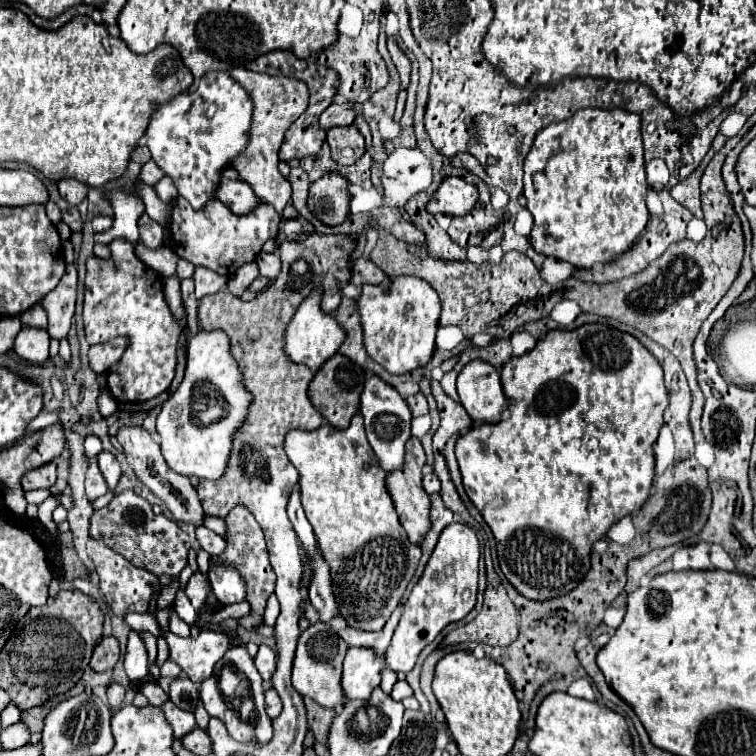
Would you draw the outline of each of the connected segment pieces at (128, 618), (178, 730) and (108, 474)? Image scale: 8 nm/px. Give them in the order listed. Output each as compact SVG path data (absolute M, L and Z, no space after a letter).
M126 614L124 622L132 630L148 630L154 636L160 636L160 628L158 628L158 622L156 622L154 614Z
M166 700L160 708L162 708L162 712L164 712L168 724L174 728L174 736L176 736L176 738L182 738L184 734L188 734L188 732L196 726L192 712L178 708L172 700Z
M102 450L102 452L98 454L98 466L100 466L102 474L104 474L104 480L106 480L108 488L114 490L116 484L118 484L118 478L120 478L120 464L118 464L118 460L114 458L114 454Z

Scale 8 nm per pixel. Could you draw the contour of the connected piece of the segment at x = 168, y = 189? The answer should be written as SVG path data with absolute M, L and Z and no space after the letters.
M166 176L154 186L154 192L158 194L158 198L162 198L162 202L172 202L178 198L178 190L176 190L172 178L166 178Z

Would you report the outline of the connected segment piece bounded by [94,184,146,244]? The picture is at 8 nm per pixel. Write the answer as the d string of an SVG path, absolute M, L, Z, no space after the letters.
M132 184L128 190L112 190L106 194L114 210L114 224L104 234L94 234L96 242L108 244L114 238L126 238L128 242L136 244L138 236L138 218L144 214L144 202L138 196L136 186Z

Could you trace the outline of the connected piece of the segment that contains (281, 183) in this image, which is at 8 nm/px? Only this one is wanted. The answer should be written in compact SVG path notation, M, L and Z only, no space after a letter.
M230 68L228 74L246 90L246 94L254 104L254 114L250 124L250 142L246 144L246 150L242 150L242 154L238 154L234 162L230 162L230 166L238 172L240 180L252 186L254 194L262 202L272 204L280 214L290 202L292 190L290 190L290 182L278 172L278 150L284 140L284 132L308 106L308 88L296 78L268 76L246 68Z

